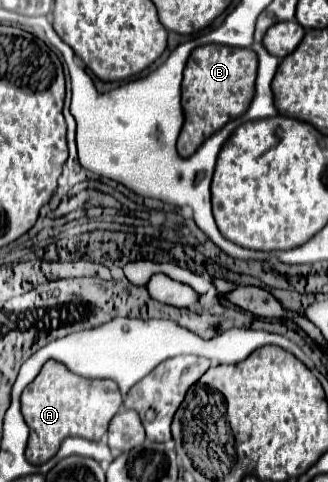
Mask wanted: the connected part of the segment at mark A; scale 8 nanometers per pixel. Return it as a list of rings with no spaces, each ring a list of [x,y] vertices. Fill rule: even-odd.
[[[48,360],[40,374],[22,392],[22,414],[30,428],[26,458],[32,464],[48,462],[68,436],[102,440],[112,416],[122,406],[122,394],[112,380],[88,380],[70,372],[64,364]]]

